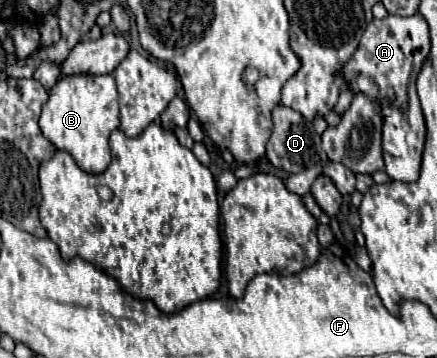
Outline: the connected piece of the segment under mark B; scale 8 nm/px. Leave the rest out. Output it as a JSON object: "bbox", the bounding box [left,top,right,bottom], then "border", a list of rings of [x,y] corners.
{"bbox":[40,75,118,173],"border":[[[112,75],[60,77],[50,89],[48,103],[40,115],[42,135],[60,151],[68,151],[86,173],[102,173],[110,165],[108,137],[118,129],[118,91]]]}

